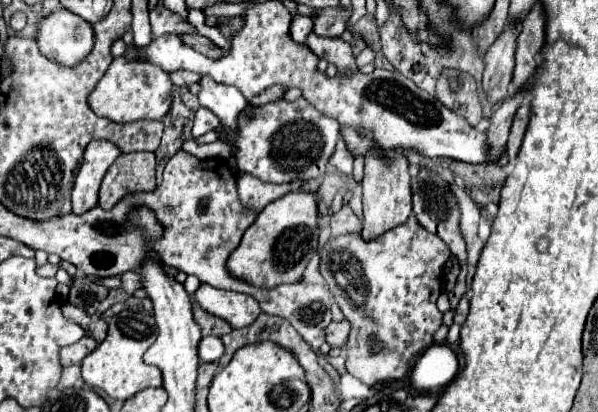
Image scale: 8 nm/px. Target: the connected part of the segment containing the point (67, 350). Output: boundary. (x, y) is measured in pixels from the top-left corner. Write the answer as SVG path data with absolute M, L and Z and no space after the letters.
M86 335L86 337L82 337L80 341L76 341L76 343L68 345L68 347L64 347L64 349L60 351L60 361L62 361L62 365L66 367L66 365L80 363L90 351L96 349L96 345L98 345L98 341Z

